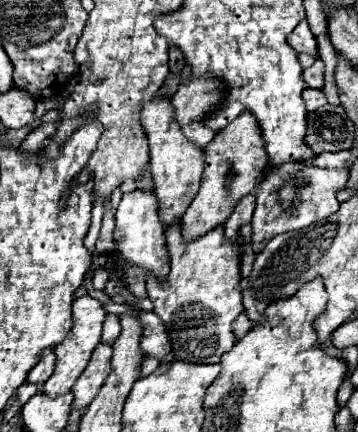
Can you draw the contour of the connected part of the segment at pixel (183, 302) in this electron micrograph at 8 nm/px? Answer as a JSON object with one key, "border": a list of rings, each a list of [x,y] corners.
{"border":[[[174,224],[166,230],[166,246],[168,246],[168,254],[170,254],[168,280],[164,284],[156,284],[156,280],[146,280],[148,298],[154,304],[154,314],[164,322],[164,328],[168,328],[166,334],[172,344],[174,360],[192,362],[192,364],[216,364],[216,362],[220,362],[220,356],[224,352],[228,352],[228,348],[232,348],[232,344],[236,340],[234,332],[232,332],[232,324],[238,318],[238,314],[244,310],[240,286],[238,286],[242,240],[240,240],[240,244],[228,242],[224,238],[224,230],[220,226],[220,228],[214,228],[214,232],[200,236],[194,242],[182,242],[180,226]]]}

